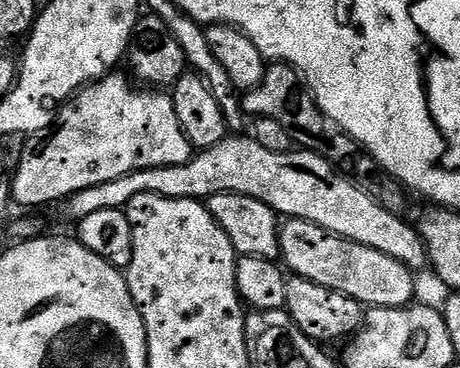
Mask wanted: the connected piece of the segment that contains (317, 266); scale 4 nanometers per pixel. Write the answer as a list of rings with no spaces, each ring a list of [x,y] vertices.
[[[288,218],[281,223],[280,260],[293,277],[326,286],[368,308],[406,308],[415,297],[412,296],[416,292],[413,269],[398,262],[398,258],[335,236],[309,220]]]

